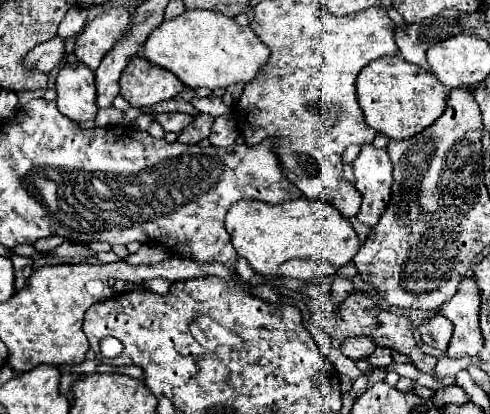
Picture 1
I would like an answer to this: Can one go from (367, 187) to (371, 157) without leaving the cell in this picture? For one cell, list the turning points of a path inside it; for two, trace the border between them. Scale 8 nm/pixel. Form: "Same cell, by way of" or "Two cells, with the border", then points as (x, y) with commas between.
Same cell, by way of (373, 172)

